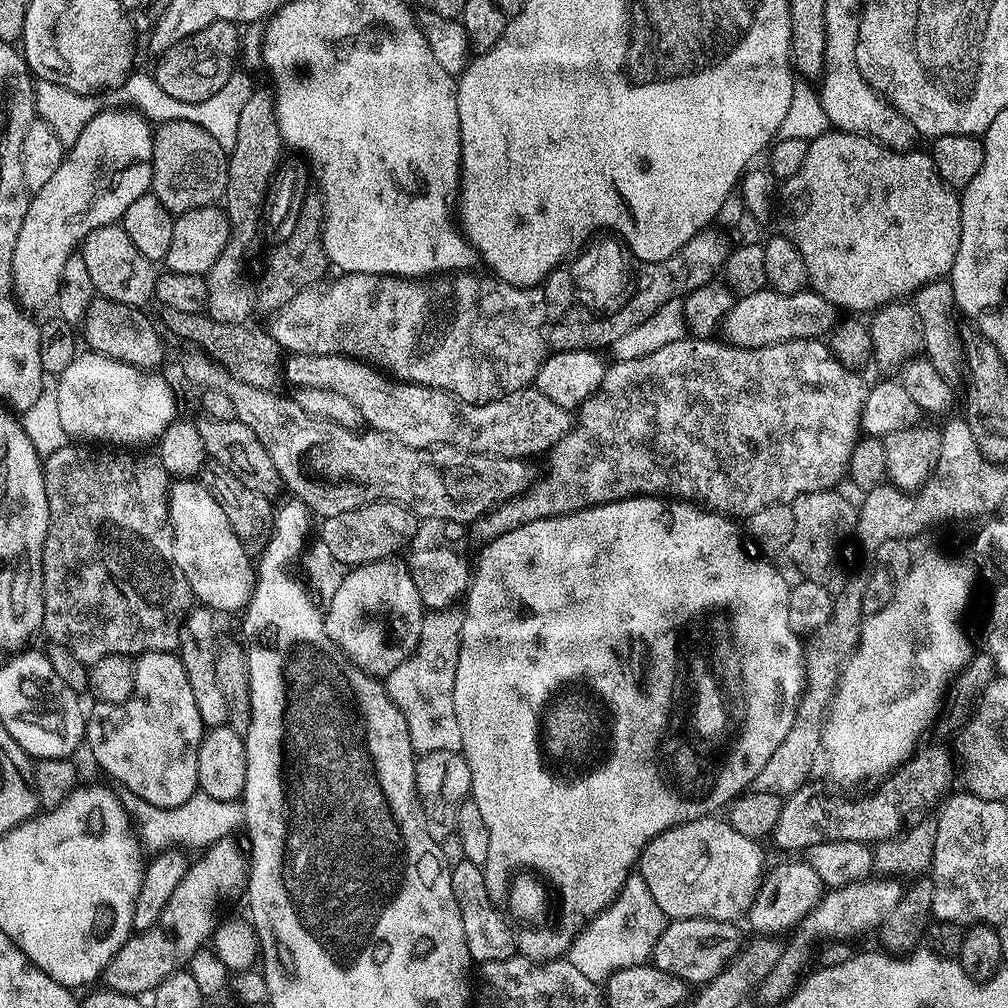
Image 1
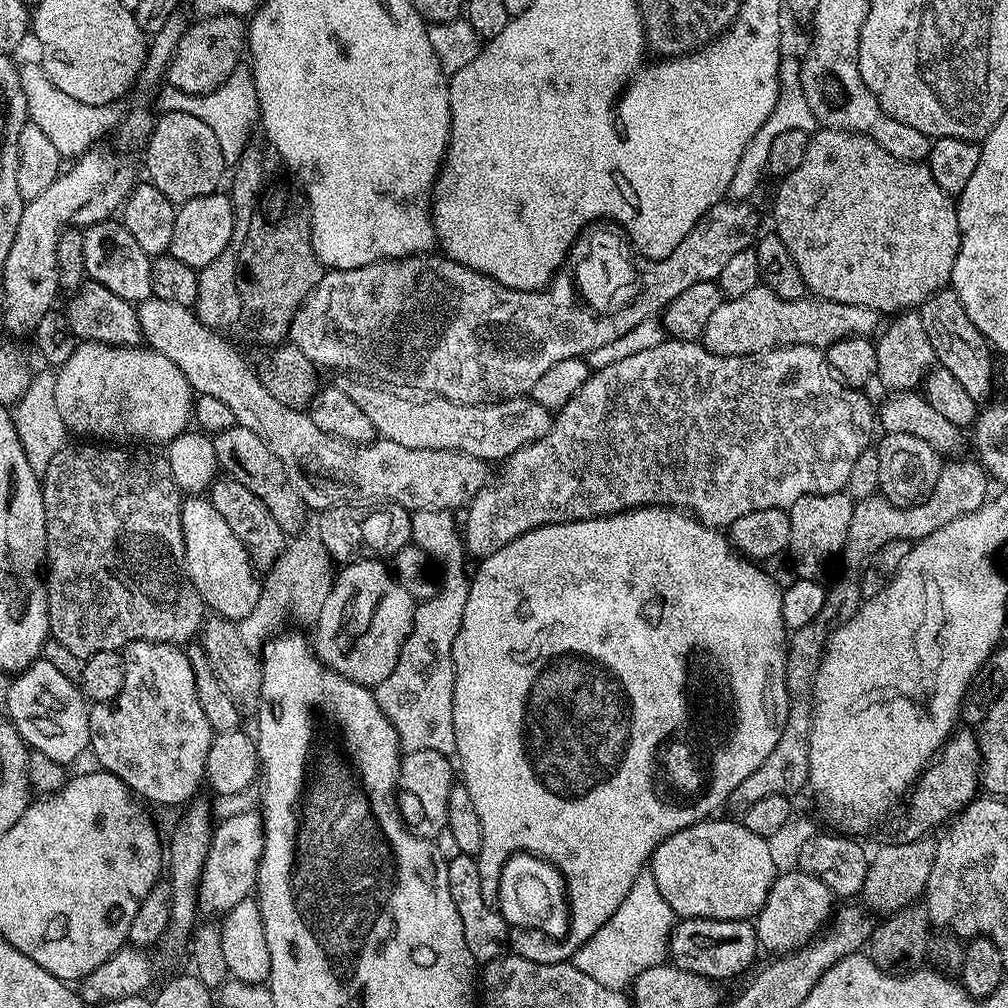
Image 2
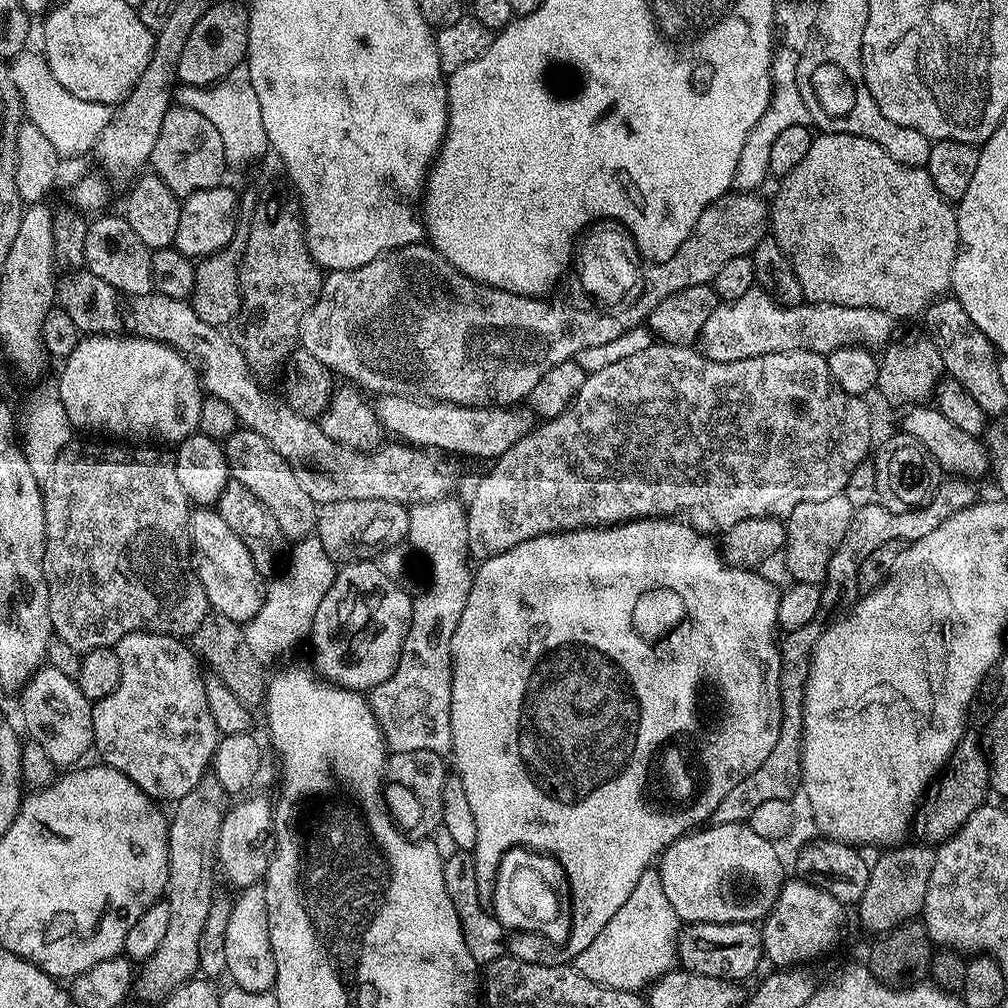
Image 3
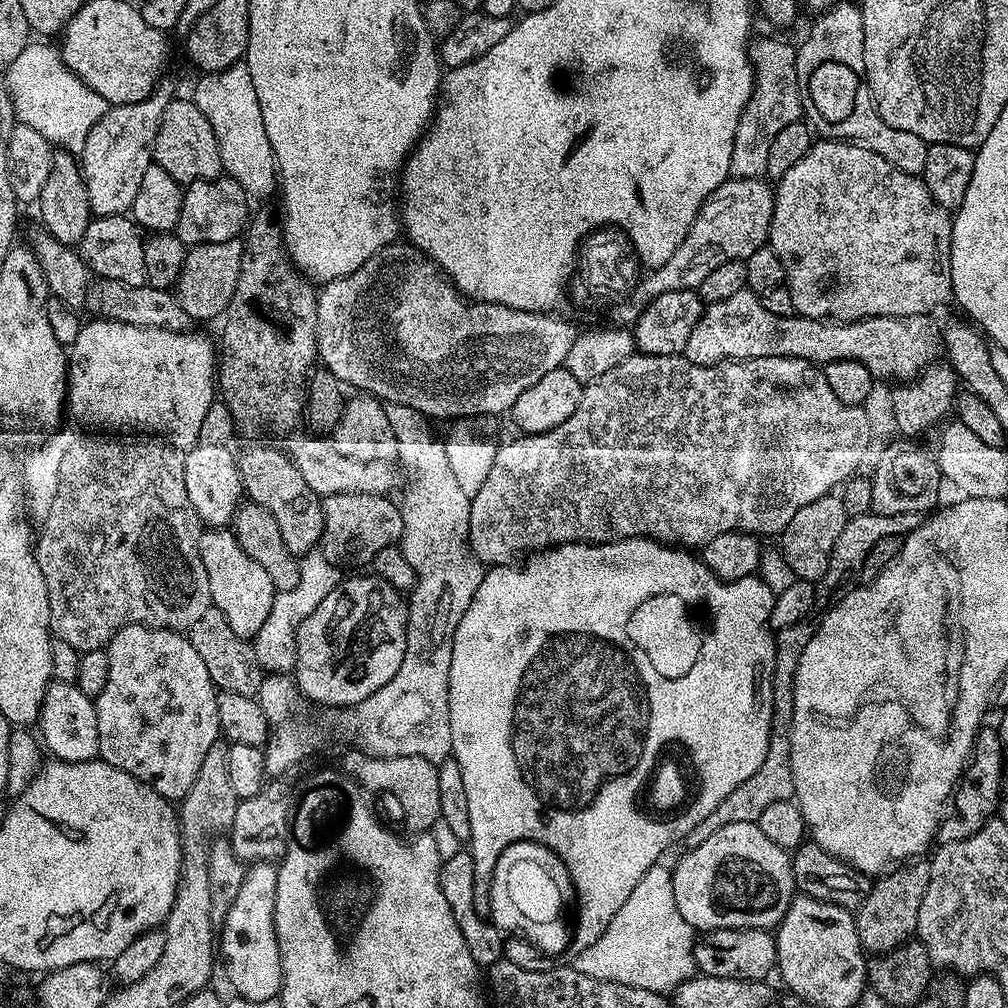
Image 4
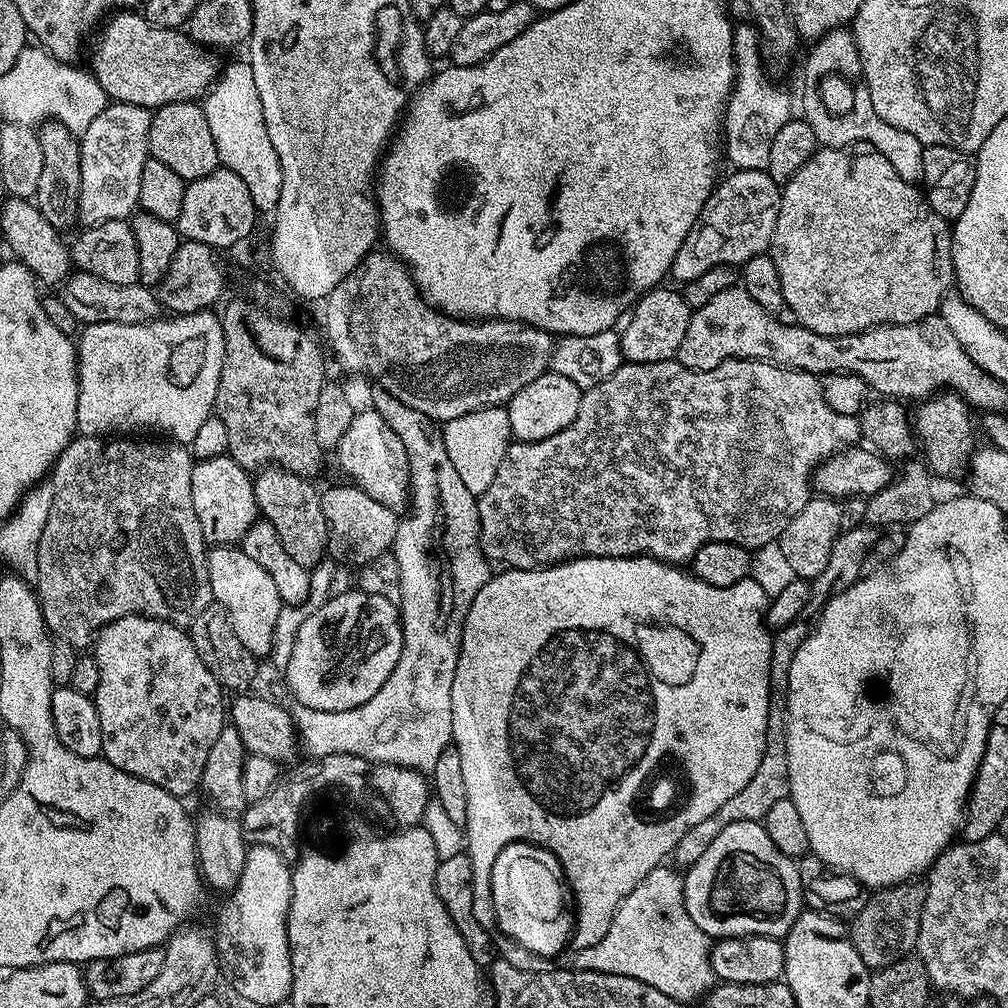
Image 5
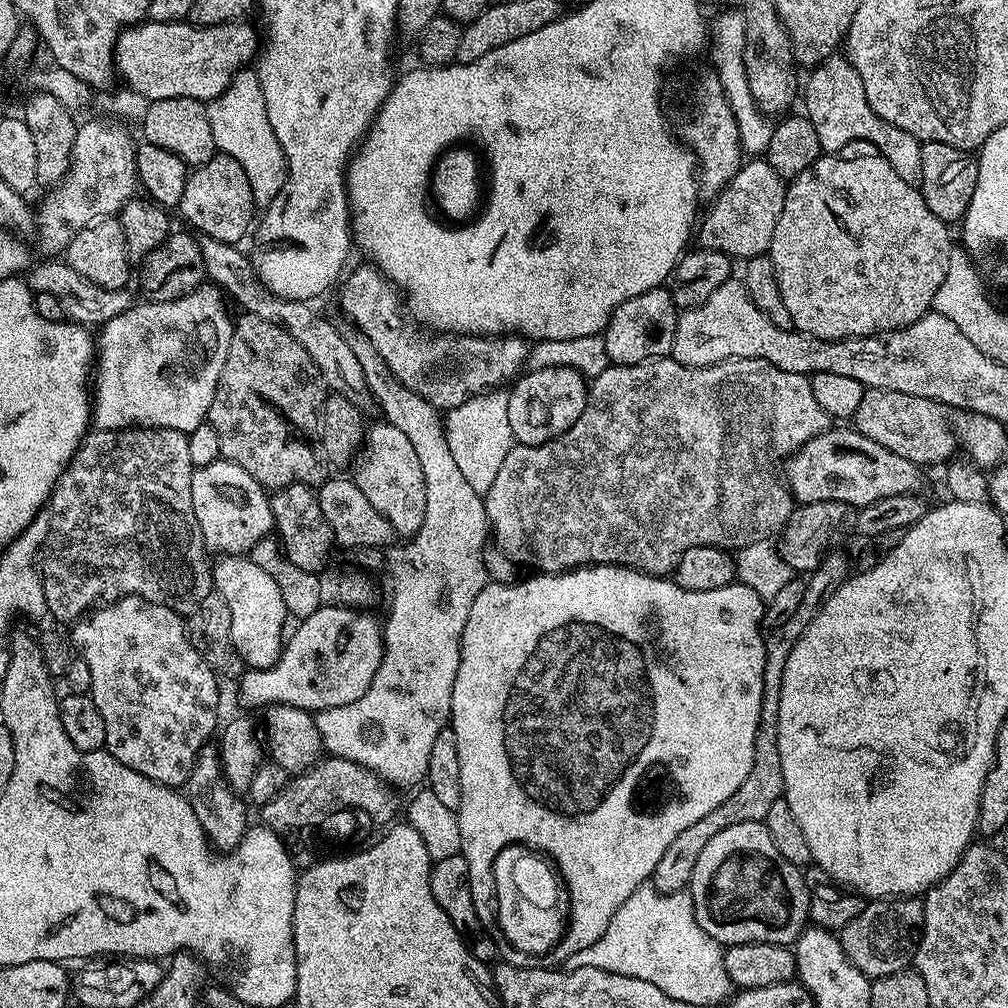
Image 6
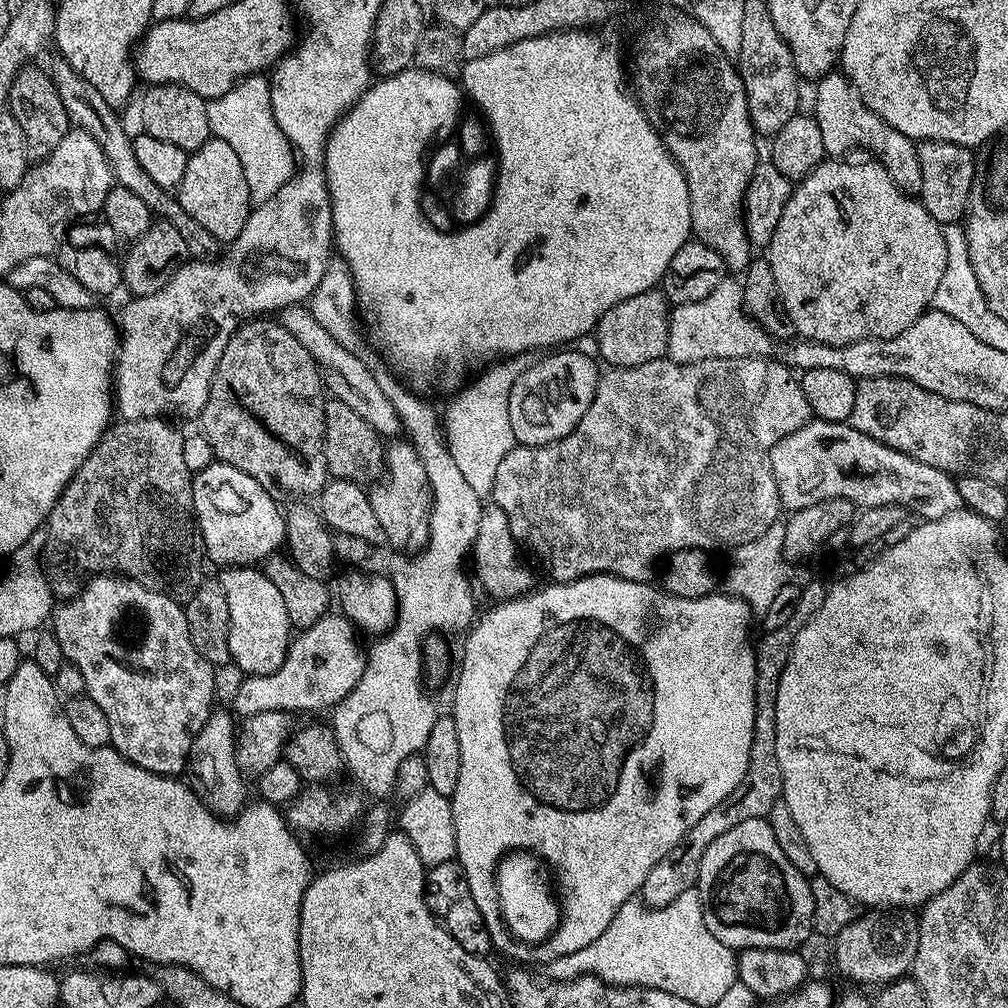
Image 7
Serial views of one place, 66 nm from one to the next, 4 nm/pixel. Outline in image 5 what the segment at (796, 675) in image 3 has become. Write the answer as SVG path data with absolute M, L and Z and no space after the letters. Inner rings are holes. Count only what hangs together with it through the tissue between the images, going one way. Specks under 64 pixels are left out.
M797 622L785 628L775 629L772 637L770 674L772 675L773 685L776 685L776 687L773 687L772 697L770 698L768 725L766 726L768 741L766 742L766 750L762 754L760 769L754 774L754 778L750 778L750 782L746 782L746 786L742 786L742 790L738 790L738 794L734 794L734 798L730 798L730 802L724 803L719 810L714 810L714 814L710 814L710 818L698 822L698 826L690 826L690 830L686 830L686 834L682 834L682 839L678 841L678 846L671 854L671 859L677 869L686 870L691 864L698 862L698 858L702 858L702 854L706 851L706 846L710 846L710 842L714 842L714 838L718 838L718 834L722 834L722 830L726 830L726 826L730 826L734 822L763 821L764 815L776 803L789 799L790 774L788 773L786 742L784 741L786 692L780 686L787 685L790 662L794 658L794 654L798 654L798 646L802 646L802 642L806 642L809 631L809 625L804 625L804 622Z

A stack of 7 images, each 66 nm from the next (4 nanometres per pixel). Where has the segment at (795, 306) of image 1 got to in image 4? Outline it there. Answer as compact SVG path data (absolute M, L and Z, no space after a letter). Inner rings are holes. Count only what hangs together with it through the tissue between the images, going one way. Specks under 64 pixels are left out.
M750 291L739 292L733 294L731 298L725 298L723 302L714 302L707 305L703 314L700 316L698 326L694 326L693 332L690 334L690 342L686 342L686 350L683 355L690 362L695 364L723 364L725 360L753 360L754 358L770 358L771 356L785 356L786 358L802 358L803 360L809 360L811 364L825 365L835 360L853 360L866 366L866 370L870 370L870 374L877 381L880 380L892 380L891 382L907 382L909 380L916 379L929 364L933 363L937 359L936 351L941 351L942 348L942 328L938 323L935 324L932 321L931 315L926 316L871 316L865 320L850 320L847 322L841 322L839 320L815 320L809 316L801 316L799 314L793 314L790 316L775 316L770 314L770 310L766 310L766 306L762 306L762 302L754 293Z

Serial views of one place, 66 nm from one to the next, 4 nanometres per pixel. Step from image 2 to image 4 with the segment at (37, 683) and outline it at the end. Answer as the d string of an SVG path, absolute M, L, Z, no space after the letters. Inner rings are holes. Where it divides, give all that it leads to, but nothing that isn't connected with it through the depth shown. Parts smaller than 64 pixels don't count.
M61 680L48 685L42 698L38 736L43 747L52 751L57 760L66 762L86 762L95 760L100 755L98 746L98 714L93 697L82 694L75 683L67 684Z

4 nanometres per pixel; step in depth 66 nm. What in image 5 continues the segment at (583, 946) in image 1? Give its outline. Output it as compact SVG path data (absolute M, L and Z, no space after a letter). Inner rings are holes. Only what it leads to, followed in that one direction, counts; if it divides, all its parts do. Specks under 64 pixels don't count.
M661 866L650 870L650 874L626 894L602 942L586 946L586 950L575 953L574 959L575 967L581 972L638 978L638 982L646 982L646 986L654 986L654 990L662 990L662 994L670 998L691 1002L699 996L700 999L707 997L717 983L710 966L712 946L710 937L698 930L694 918L686 914L683 875L675 867Z

